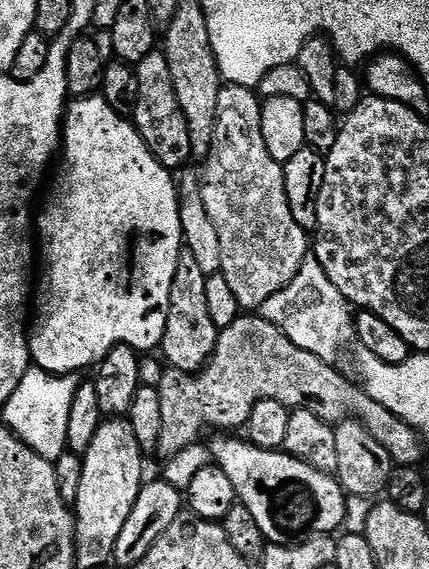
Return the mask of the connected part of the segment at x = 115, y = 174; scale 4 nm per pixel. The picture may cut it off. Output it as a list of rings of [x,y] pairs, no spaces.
[[[78,97],[68,102],[63,122],[63,148],[59,153],[61,170],[53,181],[53,190],[46,199],[46,209],[38,212],[35,217],[35,233],[39,238],[39,253],[49,257],[45,261],[45,278],[41,281],[35,293],[35,316],[31,321],[29,333],[29,355],[32,364],[48,373],[63,374],[77,373],[90,365],[96,367],[106,355],[112,351],[114,345],[129,345],[138,351],[153,351],[160,346],[163,331],[167,327],[167,311],[171,299],[171,283],[175,283],[175,267],[179,267],[179,255],[183,248],[181,236],[181,202],[179,189],[175,184],[175,177],[170,170],[163,168],[151,155],[149,148],[137,133],[132,120],[128,116],[116,113],[105,102],[104,97]]]

